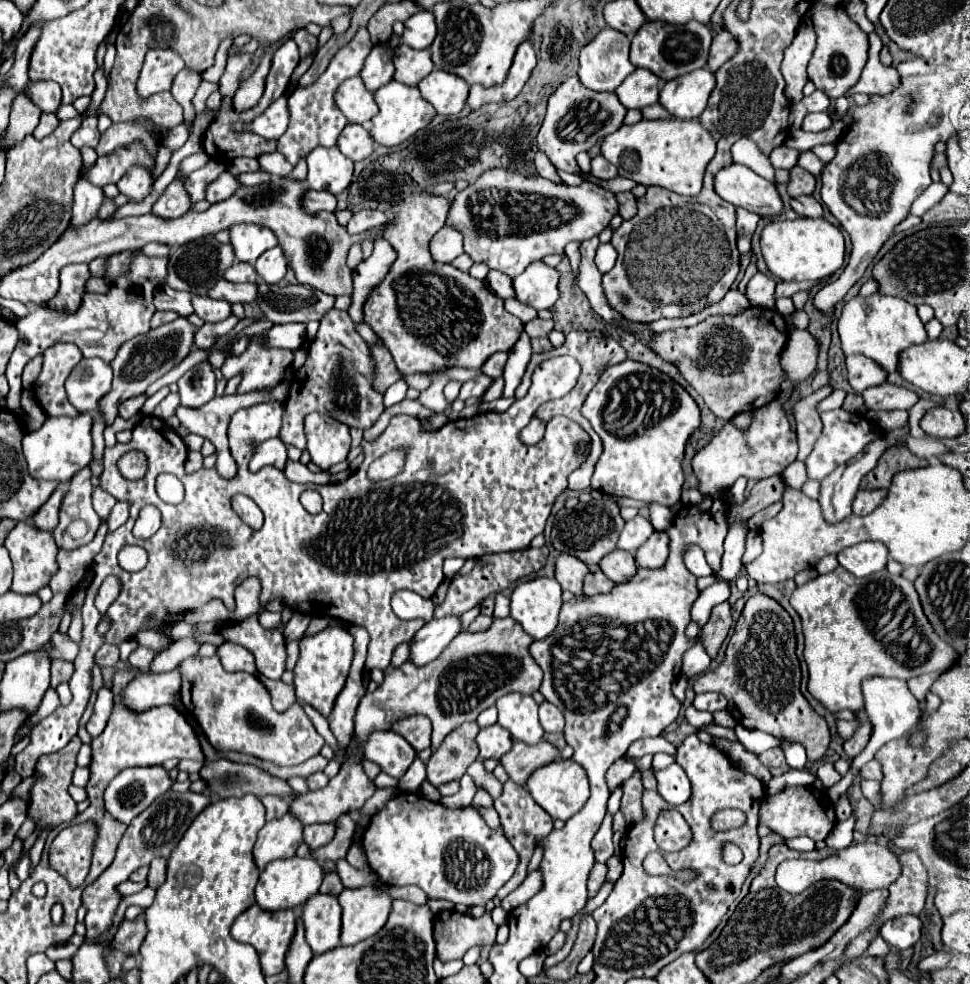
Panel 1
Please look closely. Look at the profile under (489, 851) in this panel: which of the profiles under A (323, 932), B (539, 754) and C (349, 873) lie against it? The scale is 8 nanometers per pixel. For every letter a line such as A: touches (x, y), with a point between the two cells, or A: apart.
A: apart
B: apart
C: touches (373, 871)

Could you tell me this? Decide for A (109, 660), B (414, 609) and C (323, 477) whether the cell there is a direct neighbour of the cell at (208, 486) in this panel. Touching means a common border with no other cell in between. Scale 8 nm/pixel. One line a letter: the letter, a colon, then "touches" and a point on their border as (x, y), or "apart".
A: touches (99, 647)
B: touches (412, 591)
C: touches (303, 483)

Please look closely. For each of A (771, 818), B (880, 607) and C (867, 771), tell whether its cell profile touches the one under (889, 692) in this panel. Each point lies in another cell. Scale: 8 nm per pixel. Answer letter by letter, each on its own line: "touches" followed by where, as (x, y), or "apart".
A: touches (829, 797)
B: touches (876, 675)
C: touches (865, 763)

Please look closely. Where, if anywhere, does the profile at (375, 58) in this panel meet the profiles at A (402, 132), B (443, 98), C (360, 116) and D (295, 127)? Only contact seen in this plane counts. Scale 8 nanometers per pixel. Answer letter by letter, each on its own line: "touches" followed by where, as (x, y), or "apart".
A: touches (384, 85)
B: apart
C: touches (364, 85)
D: touches (365, 59)

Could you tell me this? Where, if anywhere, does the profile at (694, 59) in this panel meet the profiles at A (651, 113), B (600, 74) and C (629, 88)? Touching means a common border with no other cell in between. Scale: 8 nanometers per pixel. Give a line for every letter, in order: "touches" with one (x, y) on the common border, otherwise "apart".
A: apart
B: touches (628, 55)
C: touches (652, 72)

